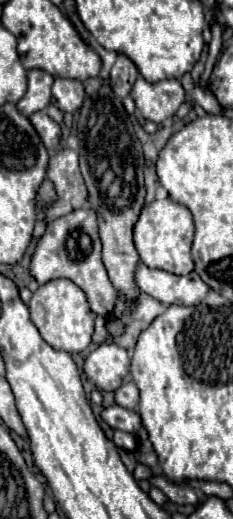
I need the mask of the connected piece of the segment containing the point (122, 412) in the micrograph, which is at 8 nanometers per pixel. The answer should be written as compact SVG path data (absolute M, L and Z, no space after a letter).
M122 406L106 408L102 412L102 418L110 428L118 428L118 430L124 430L124 432L130 432L130 434L136 434L140 430L140 426L142 426L140 414L134 412L134 410L122 408Z

